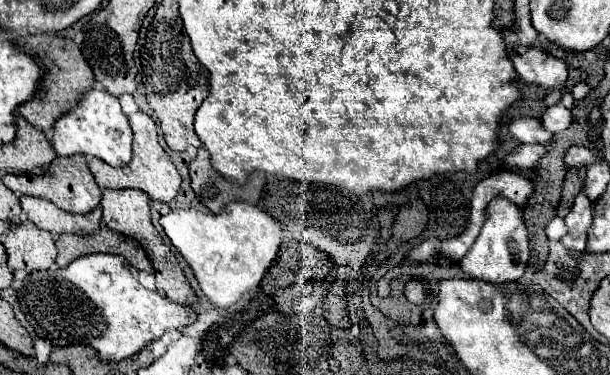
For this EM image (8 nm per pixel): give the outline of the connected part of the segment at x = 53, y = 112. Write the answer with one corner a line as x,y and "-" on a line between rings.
41,32
41,34
35,34
35,36
19,38
17,46
21,46
21,50
27,50
27,54
39,56
41,62
45,62
45,68
49,70
49,78
55,80
55,84
49,84
49,88
45,88
45,80
43,80
41,92
33,100
25,102
17,110
37,130
49,132
53,128
53,124
57,122
57,118
61,118
63,114
67,114
69,110
73,110
77,106
77,102
83,98
83,94
93,88
93,84
95,84
93,70
87,64
87,60
81,54
81,50
73,44
71,38
63,38
63,36

